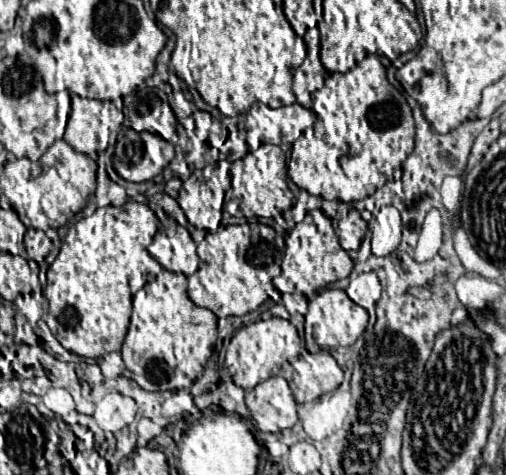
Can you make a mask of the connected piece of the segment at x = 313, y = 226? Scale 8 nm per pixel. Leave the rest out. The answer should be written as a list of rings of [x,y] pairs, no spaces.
[[[322,210],[308,212],[306,218],[286,234],[286,256],[282,260],[282,276],[286,276],[304,296],[310,298],[316,292],[324,290],[328,284],[348,278],[352,268],[352,258],[340,248],[332,222]]]

